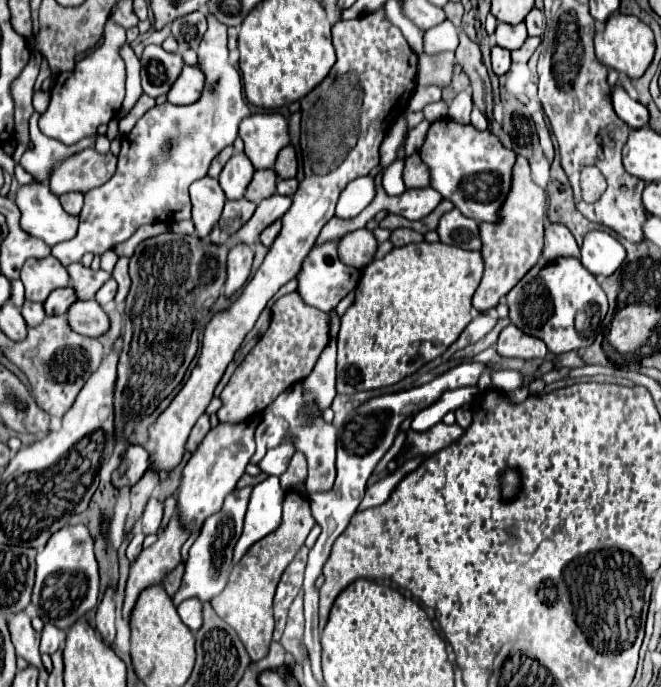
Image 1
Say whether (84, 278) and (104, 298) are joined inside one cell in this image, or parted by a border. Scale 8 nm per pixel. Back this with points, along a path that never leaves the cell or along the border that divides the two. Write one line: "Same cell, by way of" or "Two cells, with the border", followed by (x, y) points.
Two cells, with the border (95, 299), (100, 287), (111, 278)

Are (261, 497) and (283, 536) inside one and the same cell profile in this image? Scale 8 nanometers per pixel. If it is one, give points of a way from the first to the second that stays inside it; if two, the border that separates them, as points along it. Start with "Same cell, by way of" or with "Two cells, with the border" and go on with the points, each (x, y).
Two cells, with the border (232, 567), (240, 562), (240, 559), (250, 550), (250, 547), (254, 546), (254, 543), (257, 543), (280, 526), (284, 499), (287, 492)

